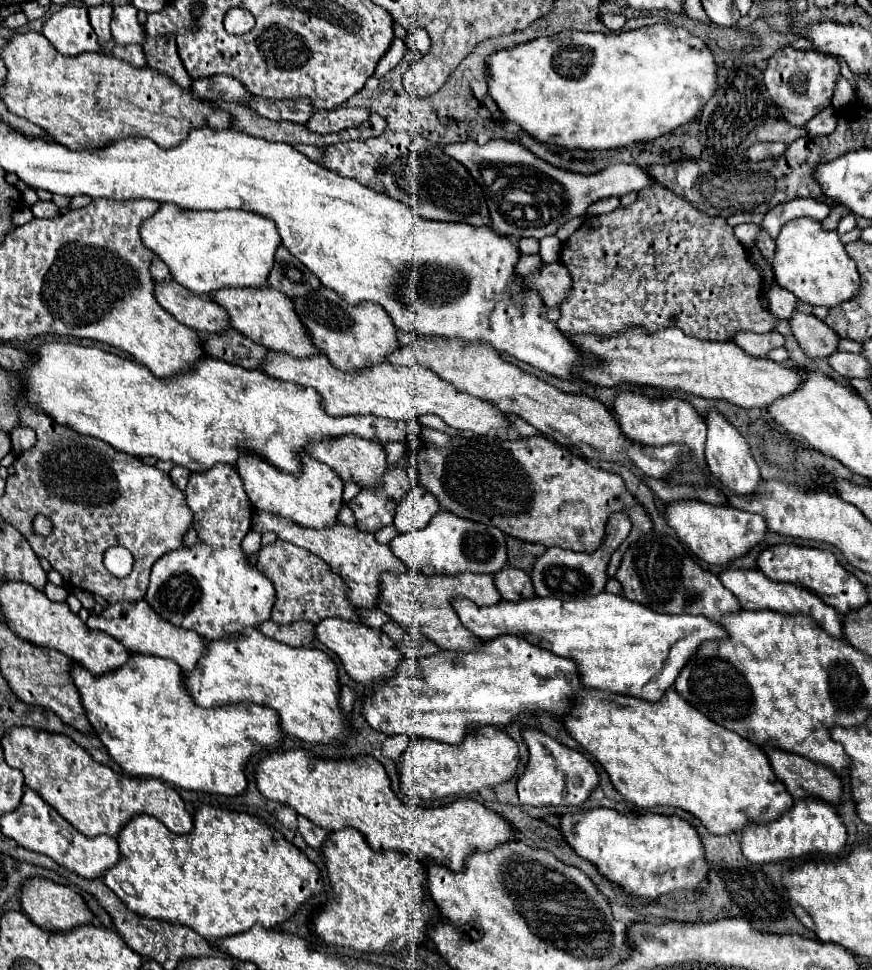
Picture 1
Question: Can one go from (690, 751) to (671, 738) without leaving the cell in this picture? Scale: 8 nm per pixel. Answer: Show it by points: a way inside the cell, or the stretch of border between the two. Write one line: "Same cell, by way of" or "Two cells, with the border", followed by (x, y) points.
Same cell, by way of (682, 742)

